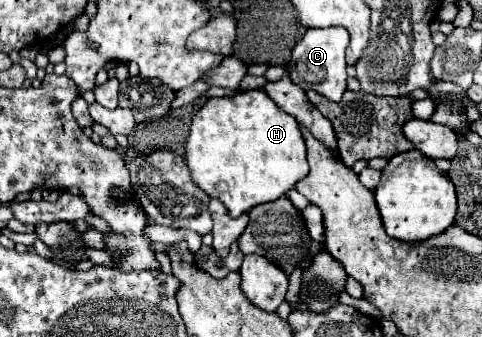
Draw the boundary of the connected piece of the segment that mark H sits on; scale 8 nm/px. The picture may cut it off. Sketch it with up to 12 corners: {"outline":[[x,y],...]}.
{"outline":[[262,91],[212,97],[186,165],[232,217],[308,175],[292,115]]}

